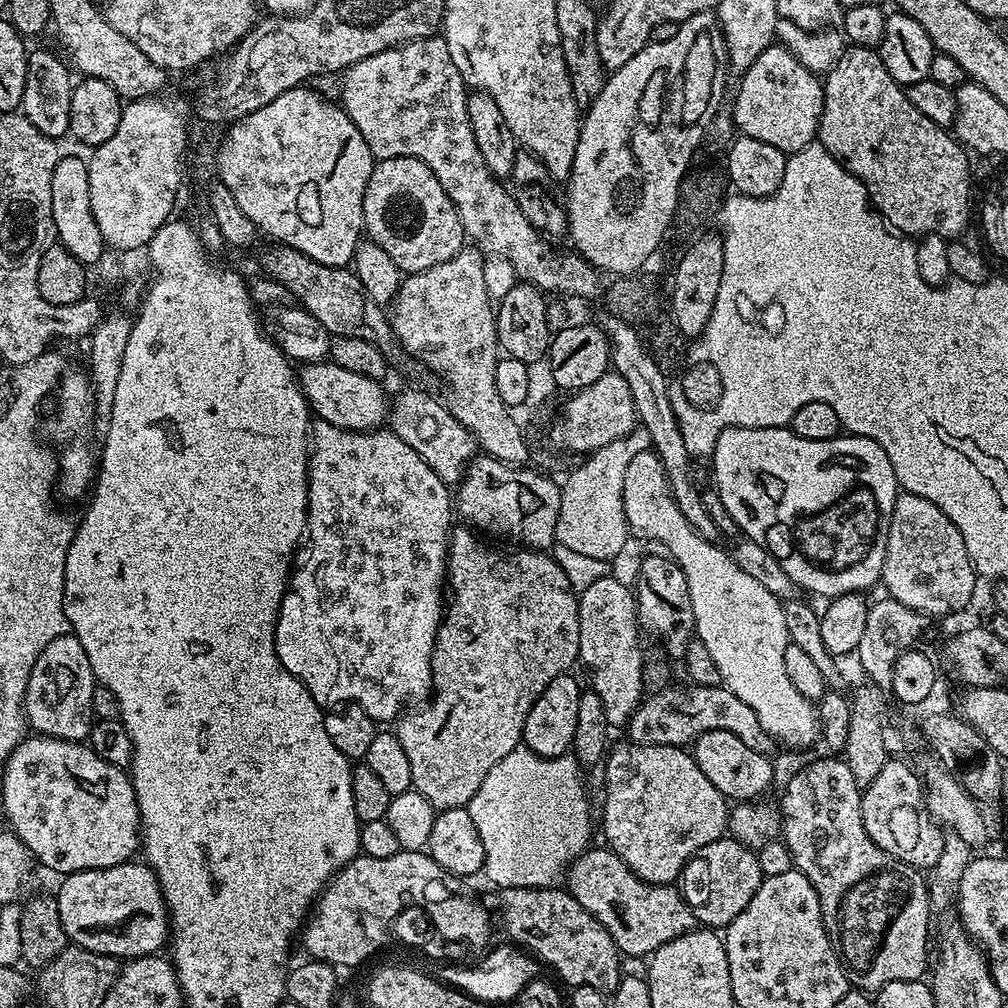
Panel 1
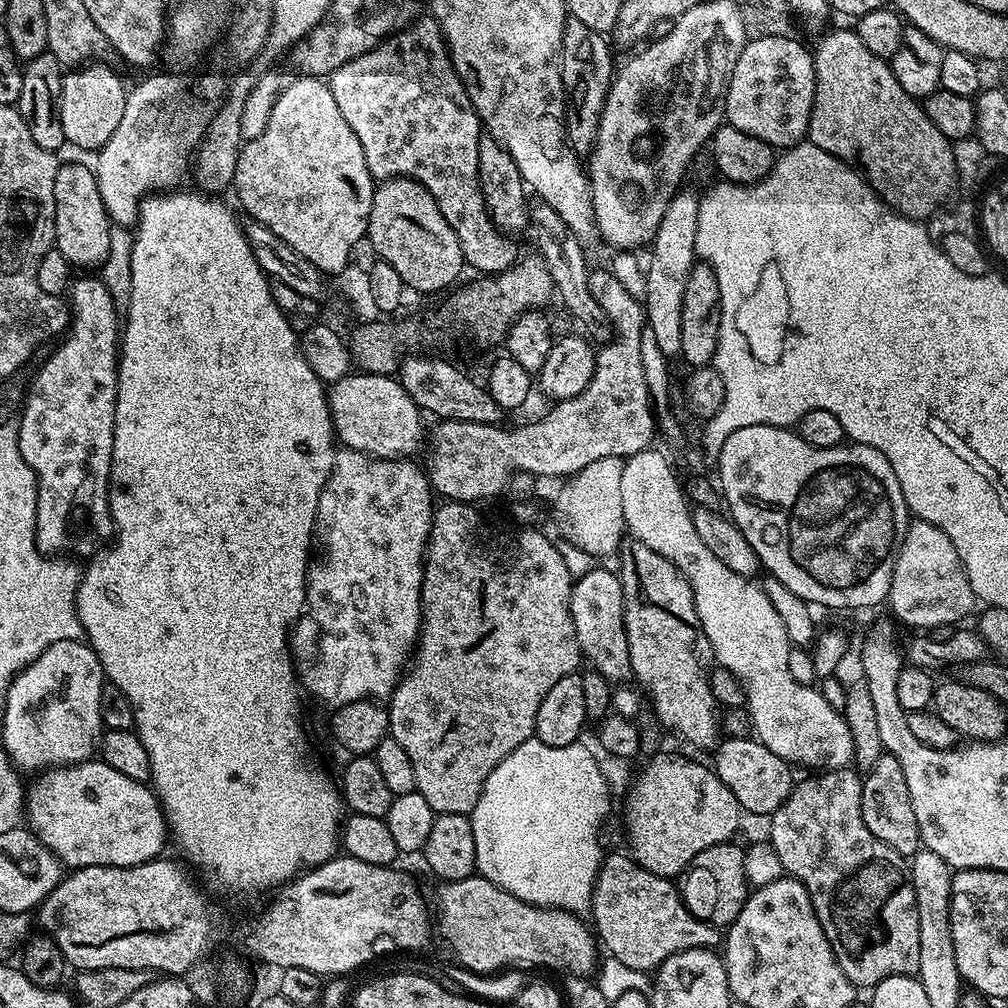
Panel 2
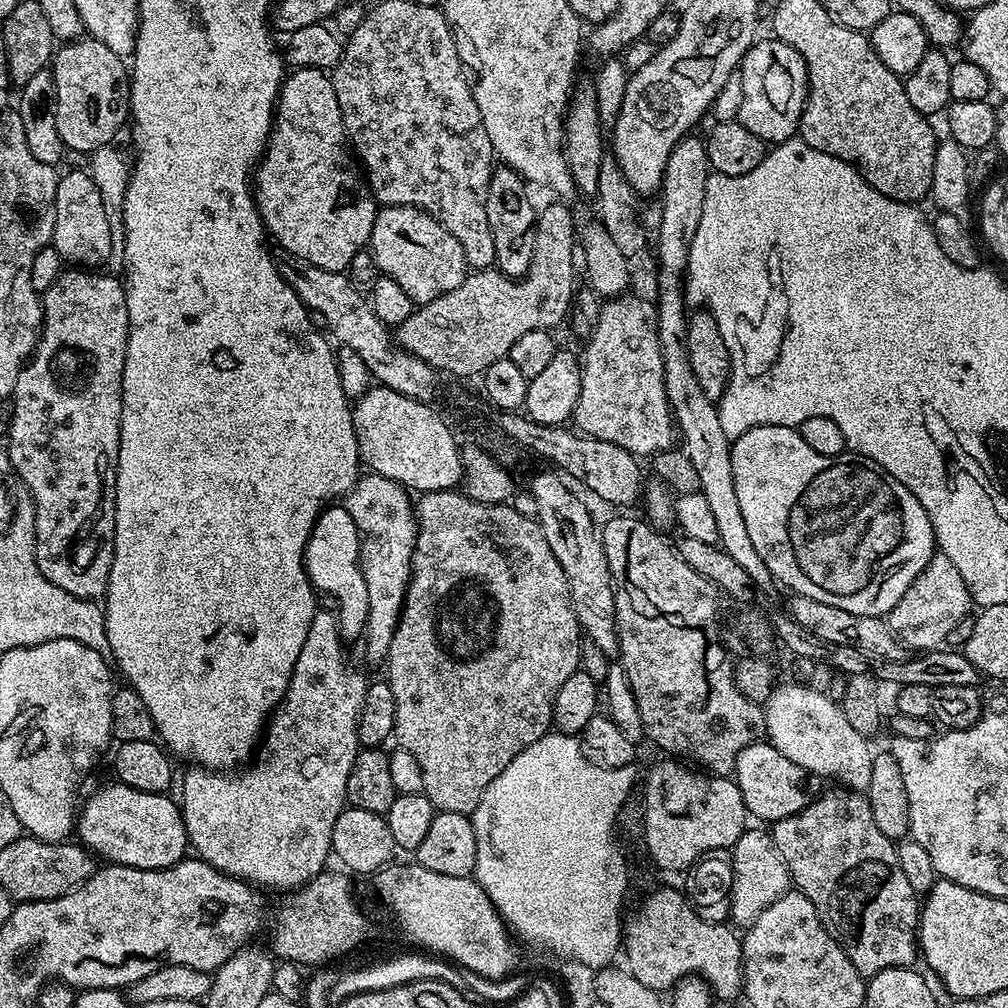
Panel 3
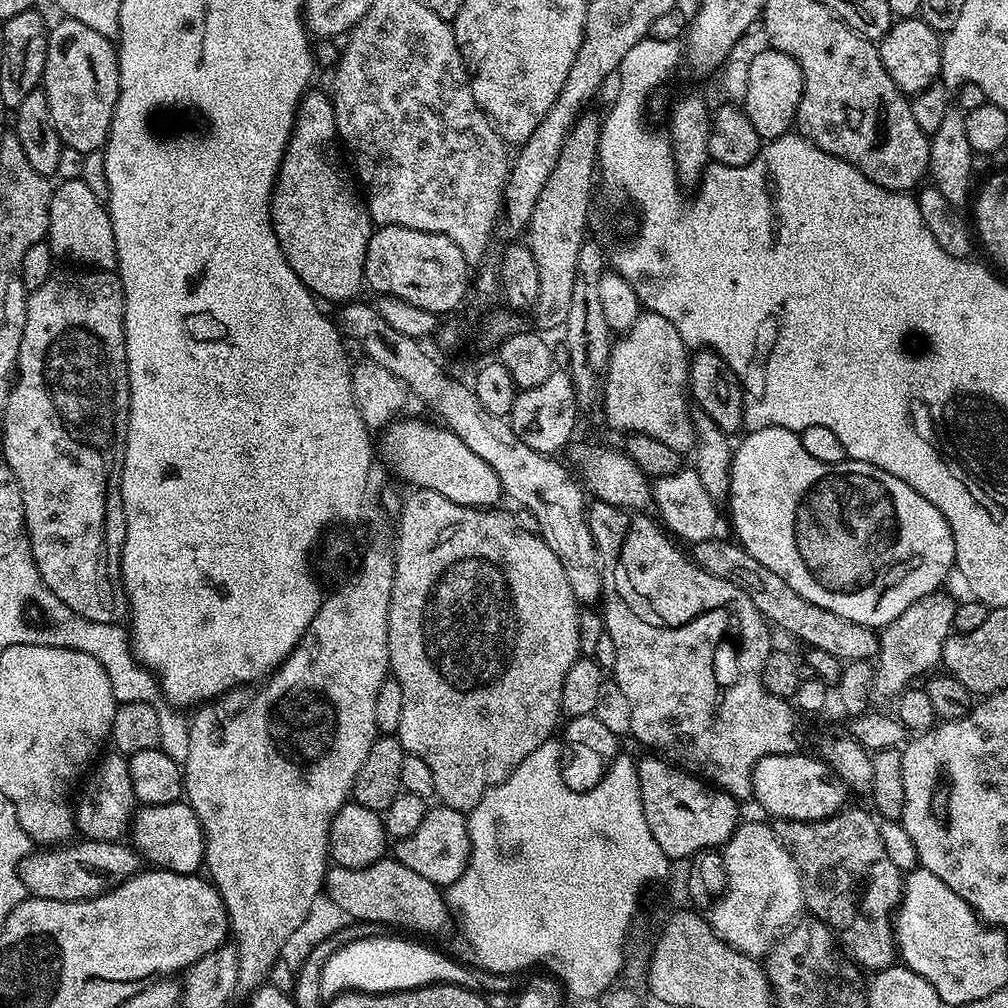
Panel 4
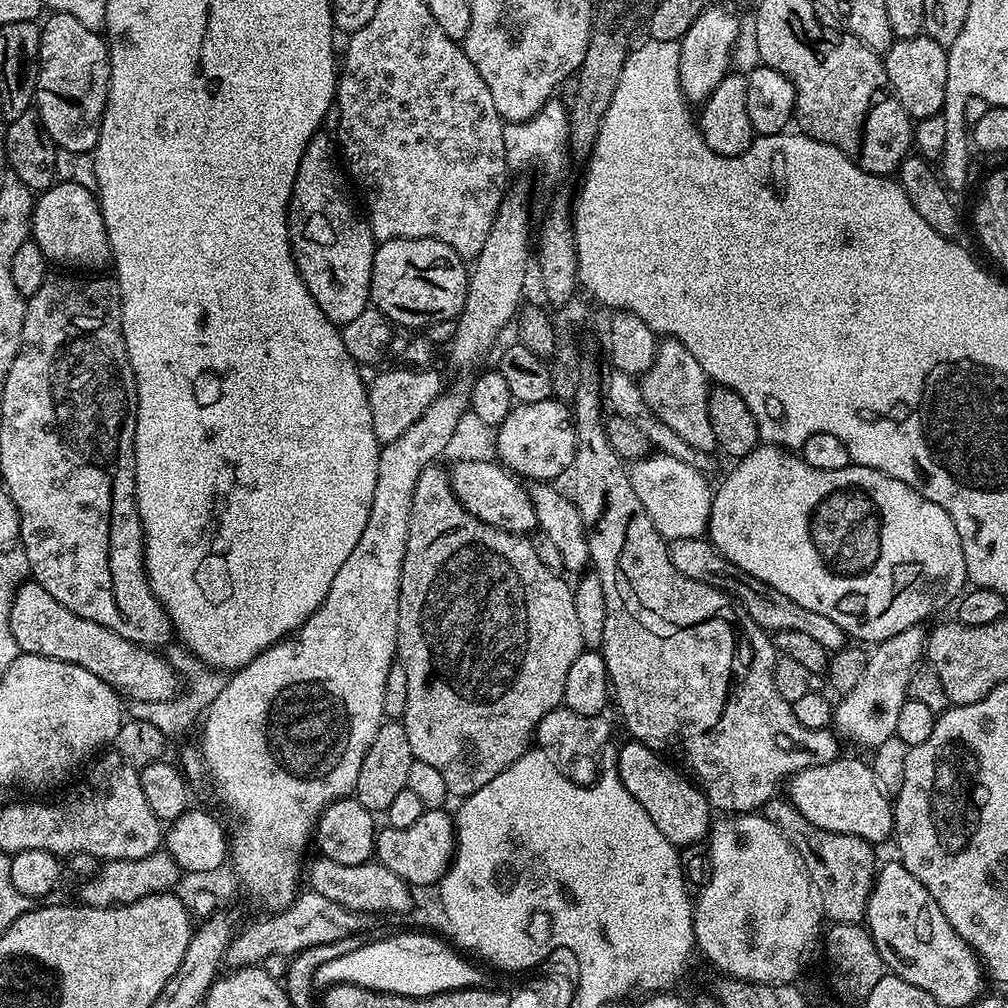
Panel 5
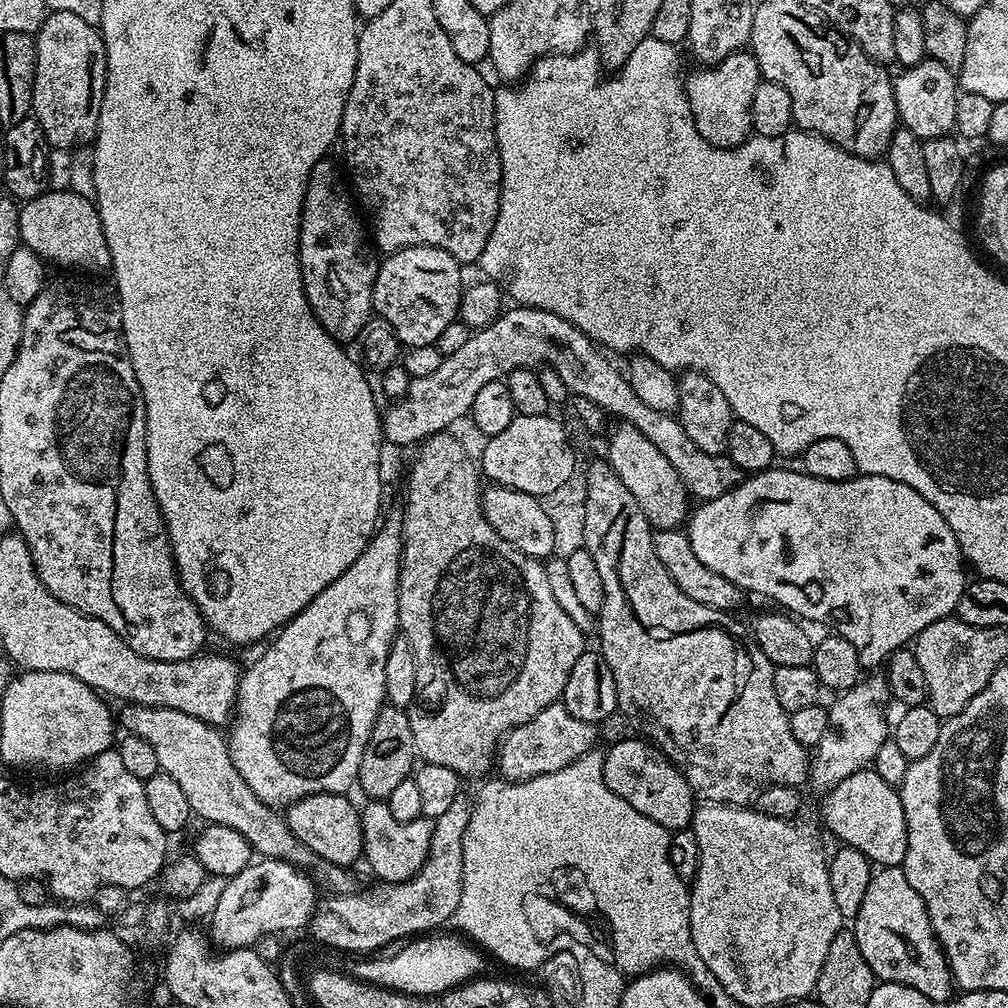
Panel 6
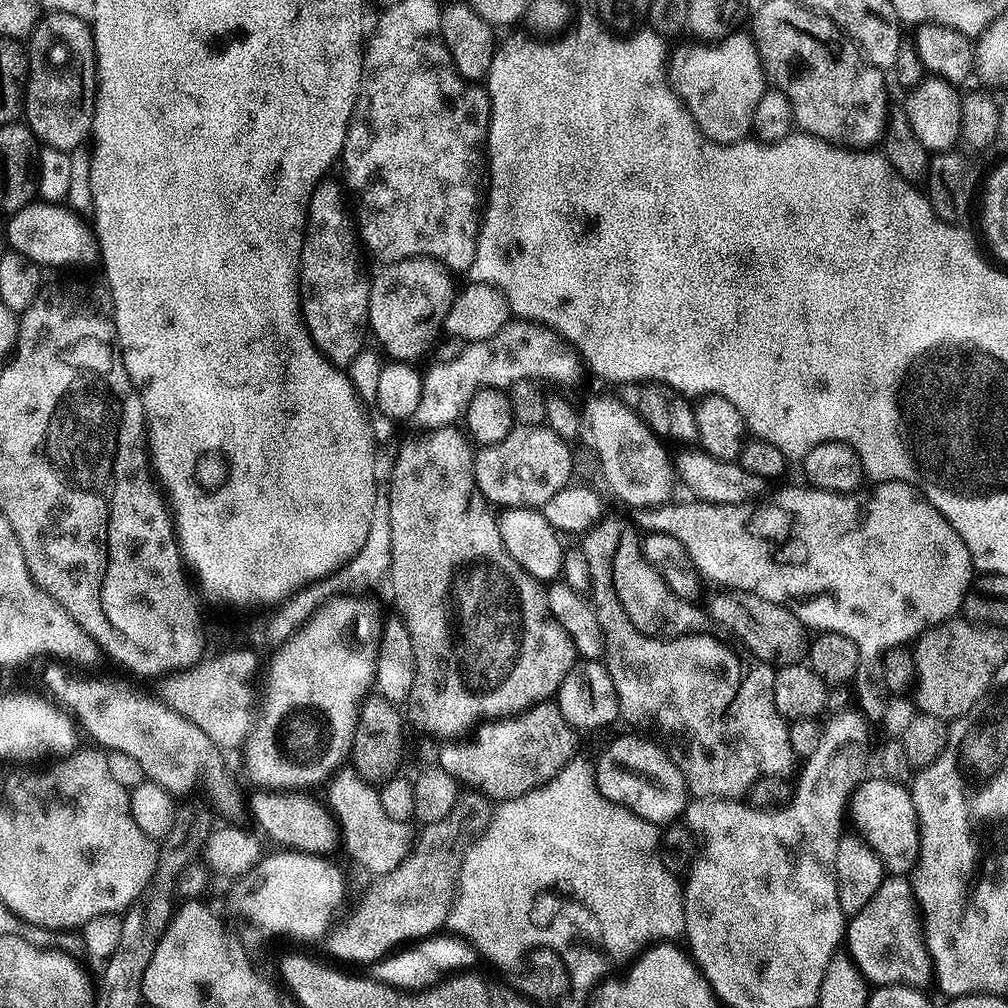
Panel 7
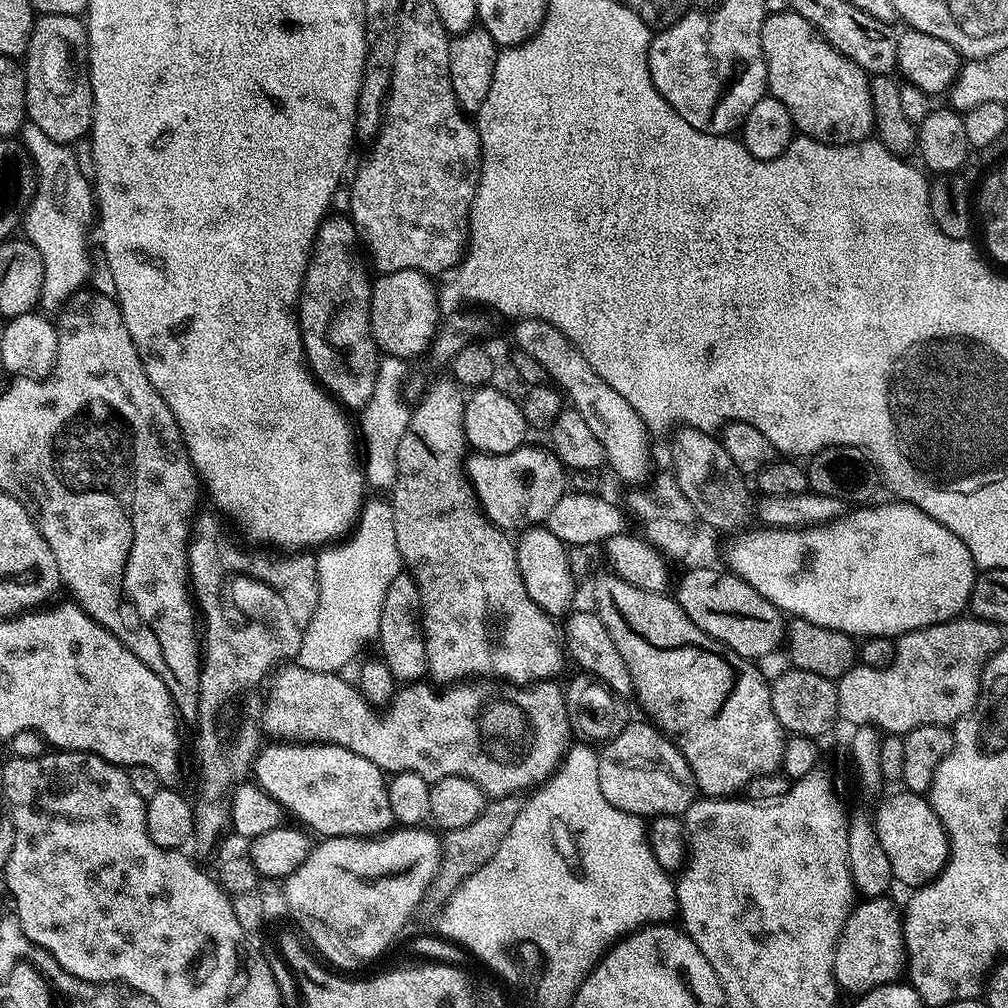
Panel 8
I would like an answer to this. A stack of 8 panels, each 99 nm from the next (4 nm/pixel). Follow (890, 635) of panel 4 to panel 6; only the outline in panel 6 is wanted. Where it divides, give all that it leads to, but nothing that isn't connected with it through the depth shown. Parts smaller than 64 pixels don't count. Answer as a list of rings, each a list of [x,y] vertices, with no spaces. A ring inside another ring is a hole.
[[[872,674],[869,678],[861,679],[849,692],[841,692],[837,695],[836,701],[828,709],[828,729],[826,738],[816,745],[814,749],[814,760],[820,763],[820,780],[824,786],[831,786],[842,782],[850,774],[867,769],[875,761],[878,749],[882,747],[882,742],[890,739],[890,720],[884,717],[884,708],[880,704],[889,703],[888,682],[883,675]]]

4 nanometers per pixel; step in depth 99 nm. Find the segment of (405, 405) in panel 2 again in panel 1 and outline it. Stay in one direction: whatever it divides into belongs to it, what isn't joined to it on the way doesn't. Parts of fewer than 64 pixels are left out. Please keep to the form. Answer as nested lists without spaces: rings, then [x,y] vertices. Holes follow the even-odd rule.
[[[331,362],[303,365],[298,372],[298,383],[302,394],[308,400],[309,409],[319,419],[351,432],[370,432],[379,429],[390,411],[390,400],[387,395],[384,397],[385,385],[381,381],[362,378],[362,374],[350,374],[350,370],[342,370],[342,366]]]

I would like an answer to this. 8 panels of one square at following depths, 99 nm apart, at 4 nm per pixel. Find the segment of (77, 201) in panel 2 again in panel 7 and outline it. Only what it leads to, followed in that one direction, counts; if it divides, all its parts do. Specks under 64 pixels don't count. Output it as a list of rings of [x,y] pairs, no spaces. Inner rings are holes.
[[[33,202],[7,217],[8,244],[13,252],[30,258],[35,264],[64,268],[67,264],[96,264],[100,246],[95,231],[84,224],[77,213],[60,202]]]

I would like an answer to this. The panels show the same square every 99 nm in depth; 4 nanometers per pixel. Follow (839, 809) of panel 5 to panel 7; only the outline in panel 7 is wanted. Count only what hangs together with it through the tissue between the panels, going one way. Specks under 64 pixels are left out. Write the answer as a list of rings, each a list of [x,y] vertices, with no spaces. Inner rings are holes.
[[[867,779],[852,800],[852,811],[858,820],[857,831],[882,858],[885,873],[907,877],[920,857],[920,823],[914,810],[911,791],[892,780]]]

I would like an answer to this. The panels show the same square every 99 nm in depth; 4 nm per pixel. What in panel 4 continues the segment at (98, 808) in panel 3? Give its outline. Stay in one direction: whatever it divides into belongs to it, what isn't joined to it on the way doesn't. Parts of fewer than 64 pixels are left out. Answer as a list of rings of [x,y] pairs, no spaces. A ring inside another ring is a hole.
[[[186,802],[166,806],[144,806],[133,815],[130,844],[149,865],[166,872],[191,876],[201,871],[204,863],[204,831],[198,814]]]

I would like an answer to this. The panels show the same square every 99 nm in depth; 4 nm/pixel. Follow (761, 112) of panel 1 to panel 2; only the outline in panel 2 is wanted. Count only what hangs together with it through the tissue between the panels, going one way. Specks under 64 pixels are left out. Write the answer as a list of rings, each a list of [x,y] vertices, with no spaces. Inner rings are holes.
[[[760,36],[749,39],[745,44],[742,54],[738,58],[738,62],[732,71],[732,77],[728,83],[728,92],[724,95],[724,114],[727,123],[732,124],[738,130],[742,130],[746,134],[754,134],[754,138],[762,138],[762,142],[766,142],[774,150],[787,150],[793,148],[795,144],[801,143],[808,134],[808,119],[812,113],[812,99],[816,93],[816,71],[812,65],[812,52],[804,49],[796,40],[791,40],[788,36]]]

